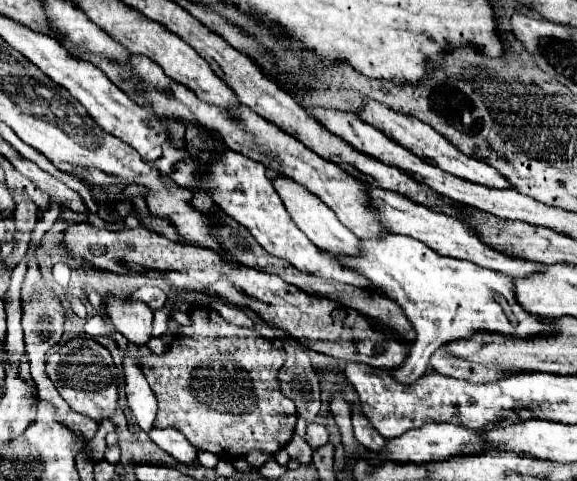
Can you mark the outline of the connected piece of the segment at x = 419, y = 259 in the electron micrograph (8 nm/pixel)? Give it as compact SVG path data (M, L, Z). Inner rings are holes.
M386 233L374 239L360 239L358 257L330 257L340 261L344 269L360 273L376 287L376 291L396 301L416 329L416 341L410 345L404 365L392 371L392 375L406 385L424 375L430 355L442 343L466 339L480 329L512 337L532 337L544 333L544 325L538 321L540 317L526 313L514 299L514 287L508 275L472 265L464 259L444 257L412 237ZM508 315L514 315L516 323L512 323Z

